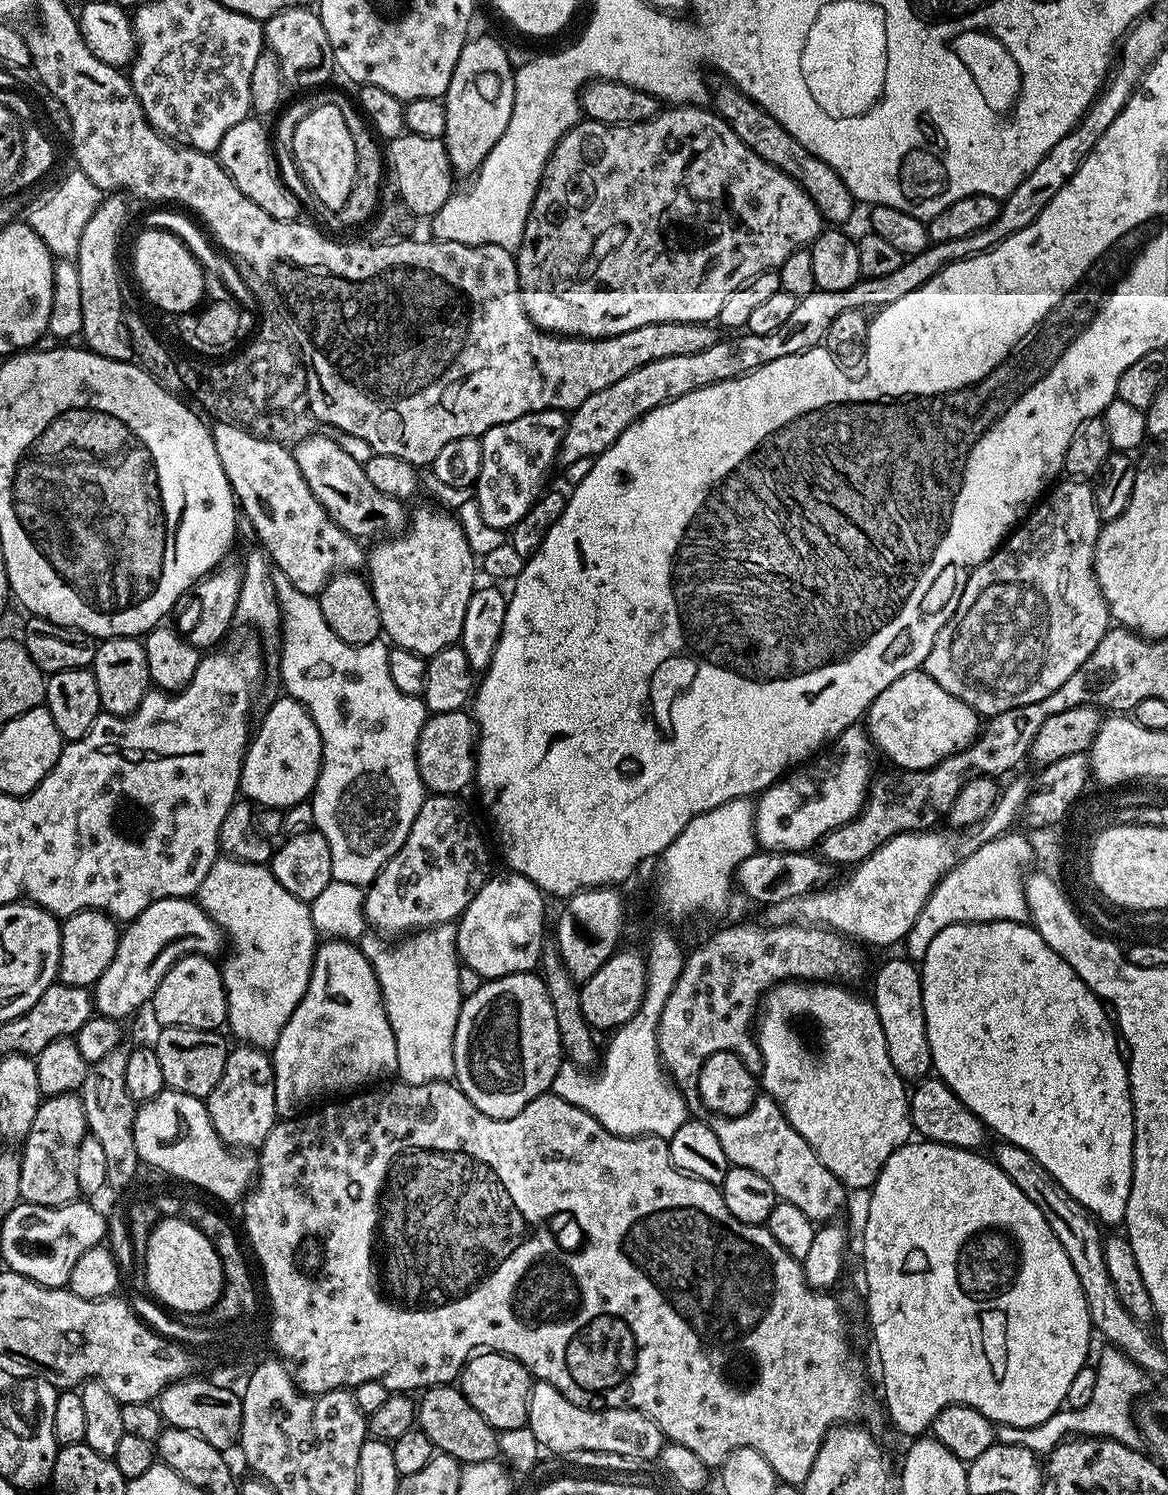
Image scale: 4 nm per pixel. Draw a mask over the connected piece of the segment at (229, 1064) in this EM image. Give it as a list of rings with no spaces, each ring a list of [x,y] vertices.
[[[236,1046],[226,1058],[226,1070],[218,1078],[218,1086],[206,1098],[210,1122],[233,1150],[256,1150],[278,1122],[274,1098],[274,1070],[267,1051],[251,1046]]]

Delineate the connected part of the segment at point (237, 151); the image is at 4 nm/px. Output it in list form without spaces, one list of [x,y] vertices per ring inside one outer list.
[[[260,118],[238,122],[238,126],[226,130],[226,138],[222,138],[214,155],[226,170],[226,174],[230,174],[234,186],[238,186],[238,190],[242,190],[242,194],[246,194],[250,202],[262,206],[262,210],[266,210],[270,218],[299,221],[300,200],[280,177],[280,164],[272,153],[272,140],[268,137],[264,124],[265,121]]]

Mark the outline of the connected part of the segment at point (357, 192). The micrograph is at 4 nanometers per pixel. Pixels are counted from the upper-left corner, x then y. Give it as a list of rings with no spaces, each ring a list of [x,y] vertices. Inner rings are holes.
[[[316,90],[308,94],[300,94],[297,100],[289,99],[286,107],[279,113],[278,119],[287,126],[295,126],[310,110],[317,104],[329,104],[338,106],[338,111],[342,113],[342,118],[346,122],[346,127],[350,129],[350,138],[354,138],[354,187],[350,189],[350,198],[346,198],[346,206],[342,206],[338,213],[338,219],[348,228],[356,228],[367,225],[372,217],[376,215],[381,207],[380,187],[386,184],[386,156],[382,151],[382,144],[374,135],[369,123],[364,119],[359,107],[352,104],[340,92],[324,92],[328,90]],[[312,96],[312,100],[310,97]],[[288,108],[288,109],[287,109]]]

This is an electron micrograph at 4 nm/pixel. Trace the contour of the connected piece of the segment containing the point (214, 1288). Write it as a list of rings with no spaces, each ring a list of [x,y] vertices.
[[[164,1216],[154,1226],[142,1254],[147,1291],[165,1309],[176,1314],[204,1313],[215,1306],[223,1293],[222,1264],[210,1239],[180,1216]]]

